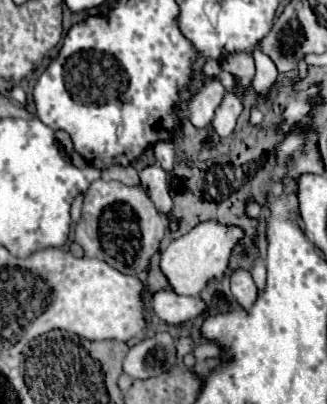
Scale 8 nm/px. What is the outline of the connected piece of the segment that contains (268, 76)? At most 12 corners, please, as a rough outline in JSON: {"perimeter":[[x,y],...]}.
{"perimeter":[[253,53],[253,87],[259,101],[270,99],[277,67],[265,53]]}

